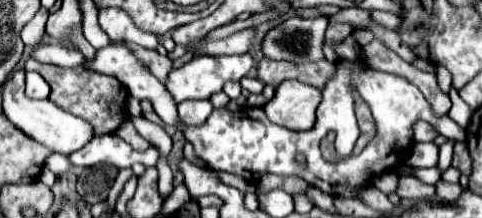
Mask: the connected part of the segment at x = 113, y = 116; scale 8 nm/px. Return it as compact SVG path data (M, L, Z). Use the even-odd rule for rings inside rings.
M34 58L26 60L26 70L38 72L52 88L50 100L54 104L58 104L60 108L68 110L70 114L88 120L94 126L96 134L114 132L126 116L124 106L122 106L122 98L126 96L126 90L114 76L98 74L98 72L92 72L86 68L60 68L60 66L52 66L52 64L40 64ZM118 84L120 84L120 90L118 90Z

